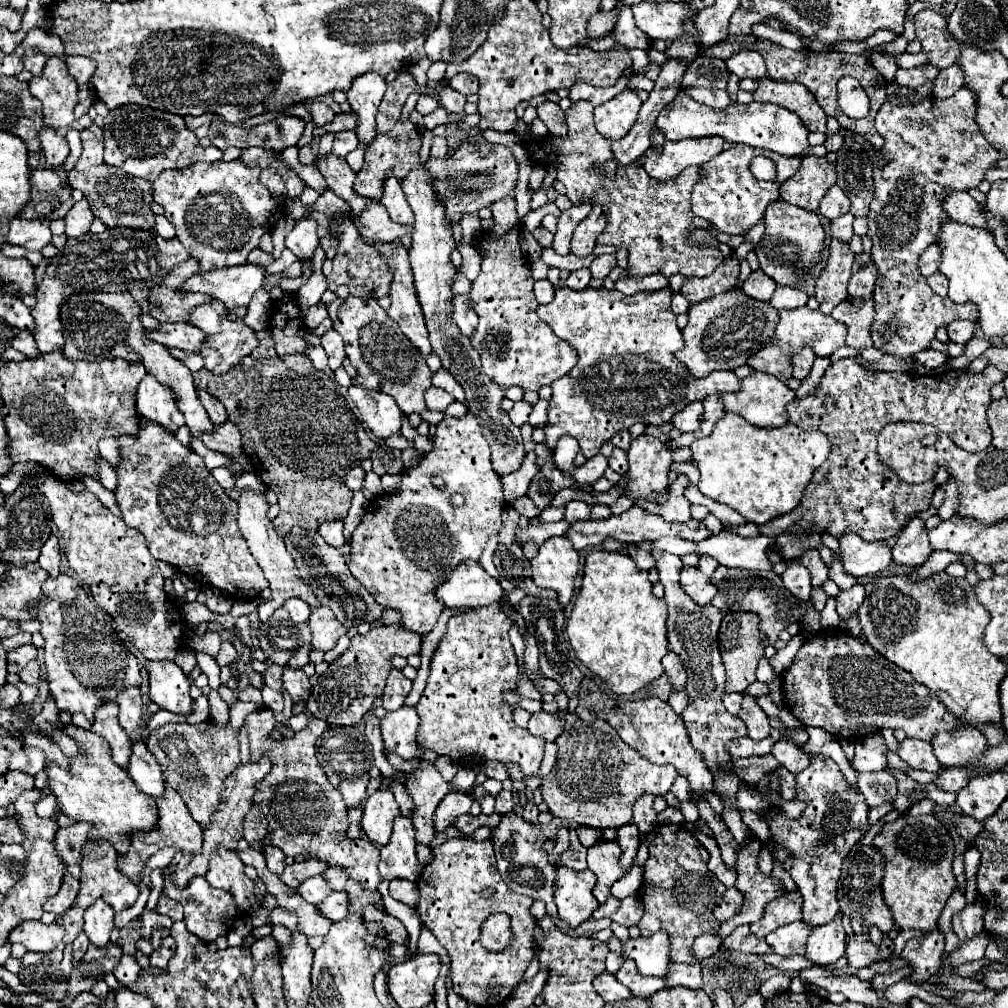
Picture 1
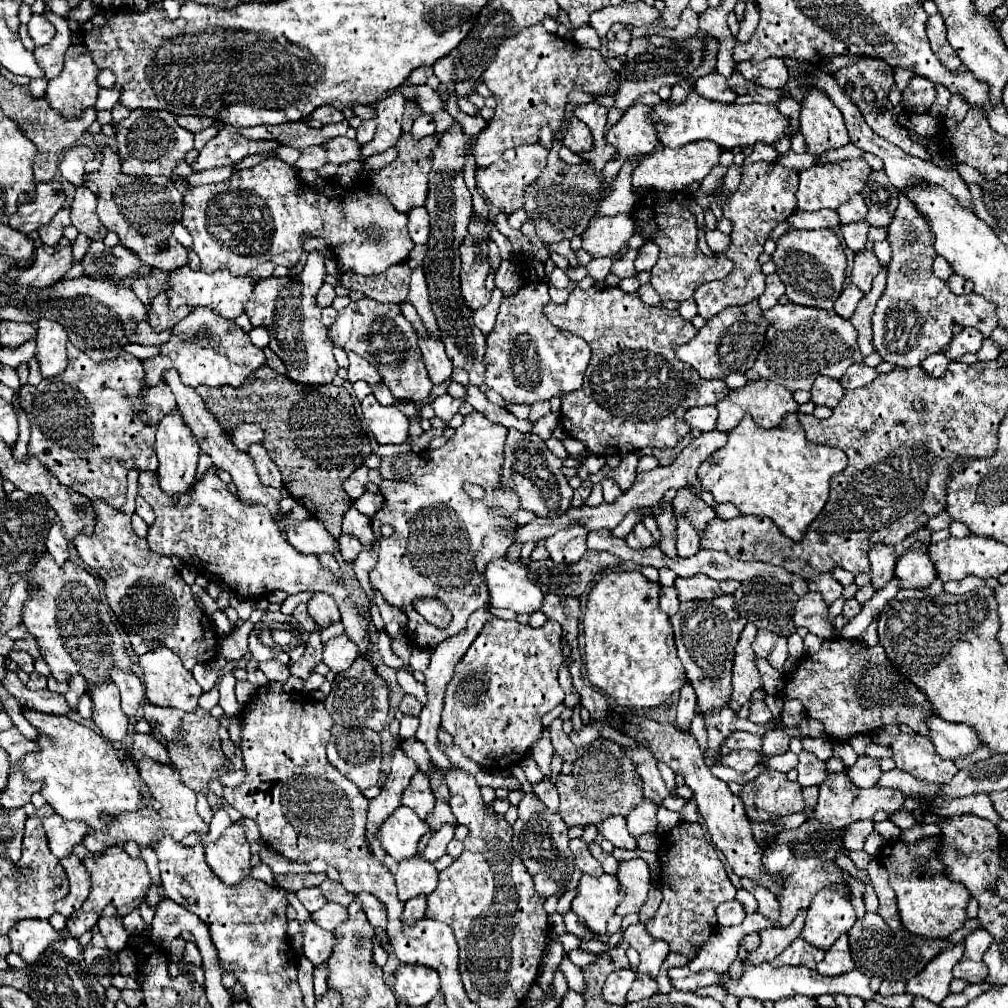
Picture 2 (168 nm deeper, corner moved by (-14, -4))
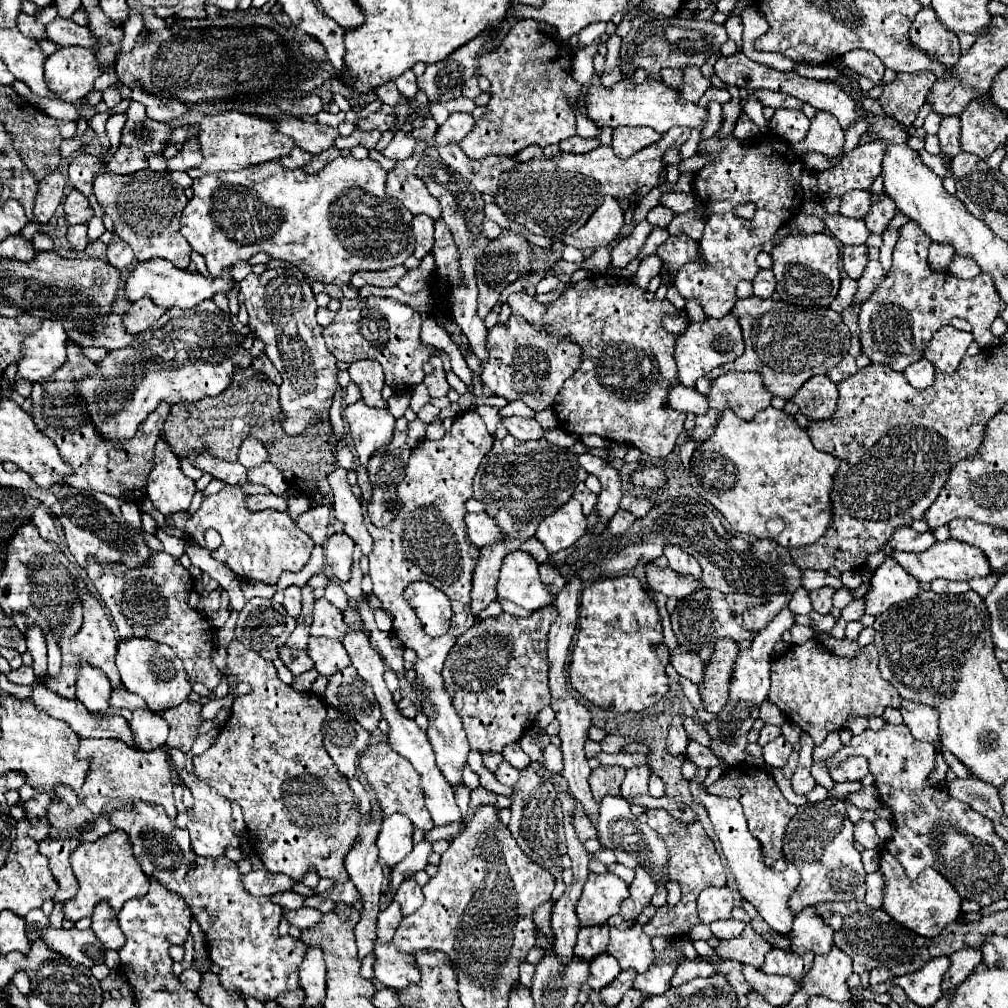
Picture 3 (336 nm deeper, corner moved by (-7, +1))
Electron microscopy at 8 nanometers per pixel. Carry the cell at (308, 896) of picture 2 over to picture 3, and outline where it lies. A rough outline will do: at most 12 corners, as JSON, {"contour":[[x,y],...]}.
{"contour":[[293,891],[275,893],[271,901],[283,909],[303,907],[305,897]]}

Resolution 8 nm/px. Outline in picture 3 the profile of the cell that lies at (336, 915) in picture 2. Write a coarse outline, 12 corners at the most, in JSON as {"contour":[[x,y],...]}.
{"contour":[[317,909],[285,911],[289,925],[299,929],[319,923],[323,917]]}

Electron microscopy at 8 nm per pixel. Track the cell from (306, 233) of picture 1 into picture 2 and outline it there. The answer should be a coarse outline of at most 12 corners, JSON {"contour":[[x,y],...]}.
{"contour":[[318,250],[292,280],[260,280],[246,304],[286,376],[330,384],[338,364],[316,294]]}

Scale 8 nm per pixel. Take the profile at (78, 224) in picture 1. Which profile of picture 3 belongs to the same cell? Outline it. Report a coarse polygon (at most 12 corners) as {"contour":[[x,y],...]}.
{"contour":[[73,189],[63,203],[71,225],[89,221],[89,199]]}

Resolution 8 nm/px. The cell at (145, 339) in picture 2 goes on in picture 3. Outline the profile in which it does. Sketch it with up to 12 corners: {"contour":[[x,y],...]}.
{"contour":[[109,315],[101,333],[71,329],[67,339],[79,347],[111,351],[131,345],[125,331],[121,315]]}

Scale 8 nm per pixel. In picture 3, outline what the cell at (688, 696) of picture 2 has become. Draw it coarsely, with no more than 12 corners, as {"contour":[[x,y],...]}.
{"contour":[[683,715],[673,717],[667,735],[667,753],[685,755],[687,735]]}

